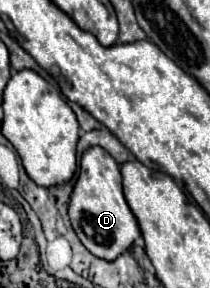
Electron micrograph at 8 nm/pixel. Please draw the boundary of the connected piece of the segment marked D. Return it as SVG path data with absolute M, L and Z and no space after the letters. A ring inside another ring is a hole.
M98 146L88 148L80 160L80 174L72 190L68 214L80 242L90 254L102 260L116 260L118 256L122 256L122 252L130 250L136 238L142 236L138 220L124 198L120 166L104 148Z

